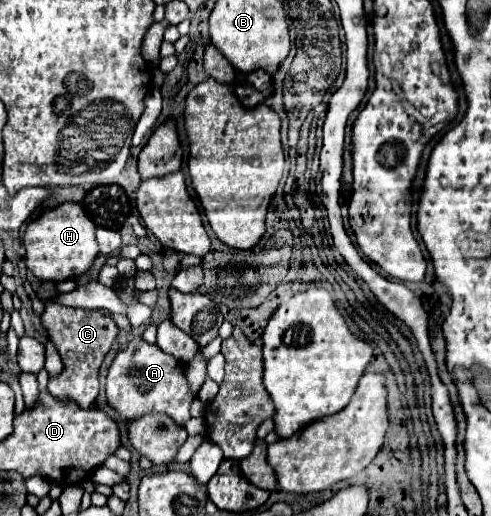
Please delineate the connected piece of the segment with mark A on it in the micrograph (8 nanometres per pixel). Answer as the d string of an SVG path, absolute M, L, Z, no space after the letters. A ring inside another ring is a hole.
M134 338L122 352L118 352L108 368L106 402L126 424L148 412L164 412L184 428L190 420L192 400L194 394L186 380L186 366L162 352L156 344L146 344L142 338Z

